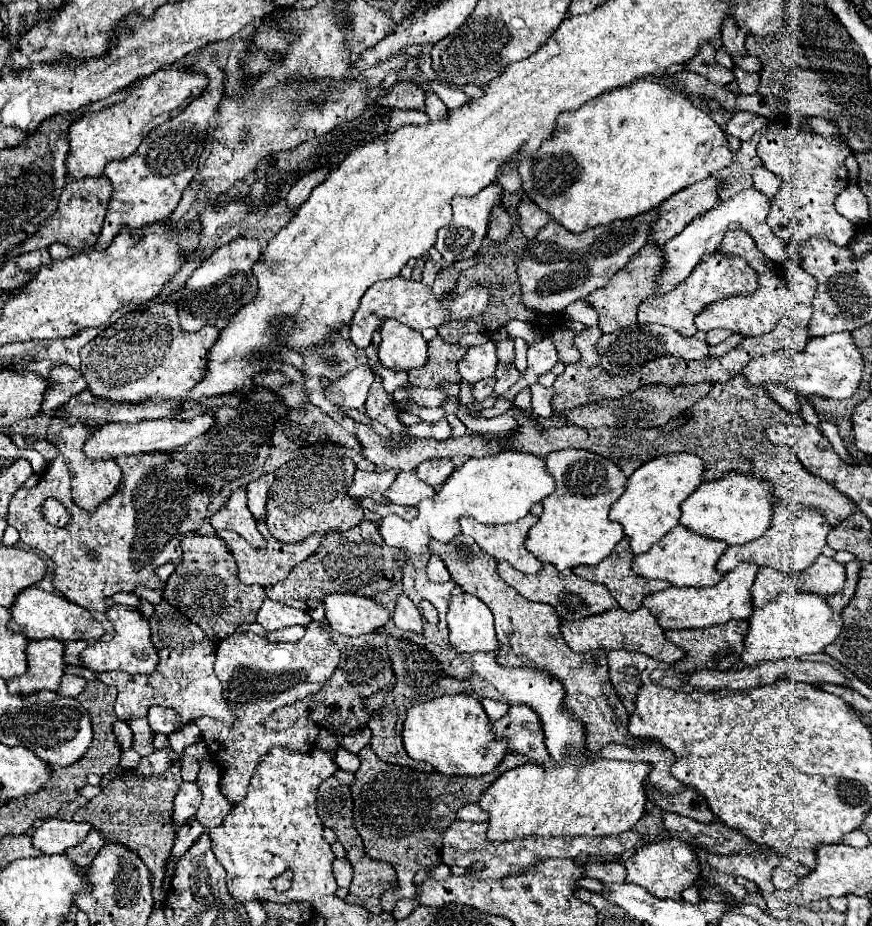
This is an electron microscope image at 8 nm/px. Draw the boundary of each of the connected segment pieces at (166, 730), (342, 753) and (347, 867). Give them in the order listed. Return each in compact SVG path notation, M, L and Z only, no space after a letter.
M155 705L155 707L149 709L147 719L149 719L151 729L155 733L163 733L163 735L171 735L173 731L177 731L181 727L177 711L167 709L167 707L159 707L159 705Z
M339 747L339 751L337 751L337 765L343 771L355 773L359 769L359 757L353 755L353 753L349 753L349 751L345 751L343 747Z
M335 859L333 875L337 883L351 883L351 863L347 859Z

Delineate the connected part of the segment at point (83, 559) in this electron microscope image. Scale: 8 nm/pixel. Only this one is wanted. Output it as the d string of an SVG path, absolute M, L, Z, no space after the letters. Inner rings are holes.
M167 453L131 455L115 461L123 469L121 487L117 495L109 497L93 513L75 507L71 499L71 475L61 455L45 467L33 489L21 487L13 493L7 513L7 523L19 531L21 543L45 553L55 563L53 585L59 593L71 603L85 607L101 621L105 629L103 641L109 641L115 635L115 629L105 615L111 607L111 595L121 591L133 593L139 585L163 589L165 581L155 575L155 569L181 557L181 539L185 539L187 533L197 533L201 529L209 505L209 495L189 483L187 467L169 459ZM45 499L57 499L69 509L69 527L55 527L45 521L41 513ZM89 553L95 557L91 559Z

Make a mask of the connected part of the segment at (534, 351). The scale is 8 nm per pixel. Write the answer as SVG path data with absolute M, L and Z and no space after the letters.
M543 335L541 341L533 343L529 347L529 353L527 353L527 369L525 373L521 373L521 377L517 379L515 385L511 385L505 393L503 393L503 399L513 403L513 397L523 391L523 389L529 389L533 383L537 383L539 375L543 373L549 373L553 369L553 365L557 363L557 349L553 347L553 339L549 339L549 335Z

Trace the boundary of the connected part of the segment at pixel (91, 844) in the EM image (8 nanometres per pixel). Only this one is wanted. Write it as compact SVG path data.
M91 831L81 845L69 849L65 855L71 861L75 861L79 867L87 869L103 845L105 845L105 841L101 841L101 833L99 831Z

